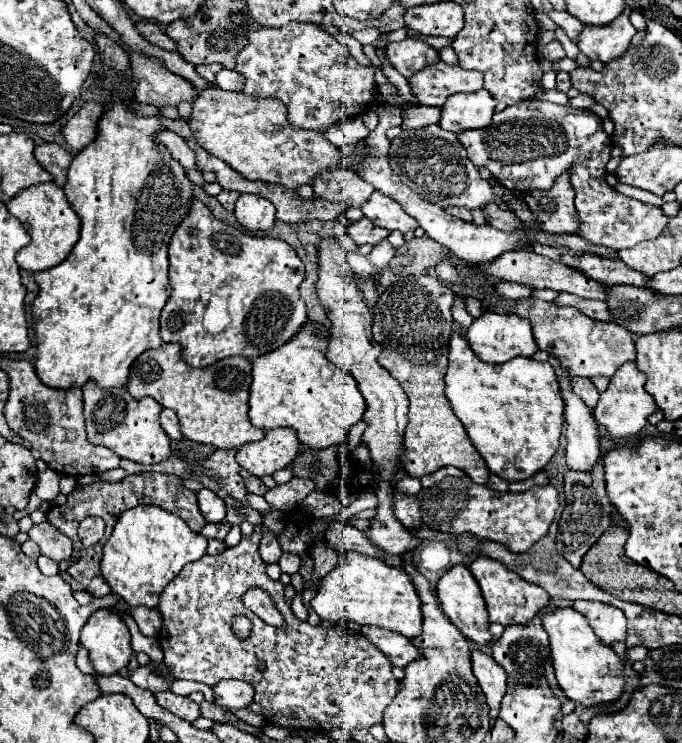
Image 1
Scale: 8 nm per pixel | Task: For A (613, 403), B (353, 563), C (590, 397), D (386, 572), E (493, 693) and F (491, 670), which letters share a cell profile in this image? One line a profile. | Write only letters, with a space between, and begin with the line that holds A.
A
B D
C
E F

